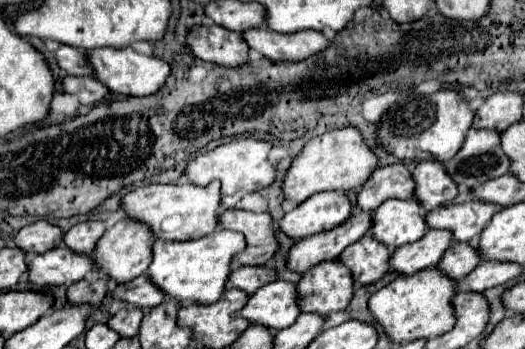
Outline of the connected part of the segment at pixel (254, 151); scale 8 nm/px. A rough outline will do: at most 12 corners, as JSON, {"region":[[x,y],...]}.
{"region":[[234,139],[192,159],[184,175],[220,181],[222,209],[274,181],[272,145]]}

